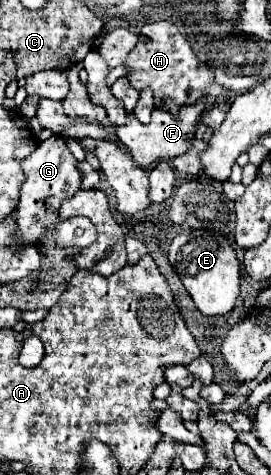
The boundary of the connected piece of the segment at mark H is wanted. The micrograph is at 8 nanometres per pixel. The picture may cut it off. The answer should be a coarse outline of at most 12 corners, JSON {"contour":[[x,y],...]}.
{"contour":[[171,21],[147,23],[127,55],[137,91],[177,111],[213,71]]}

